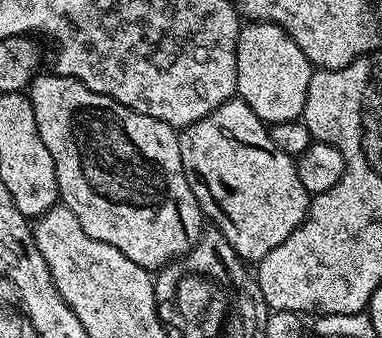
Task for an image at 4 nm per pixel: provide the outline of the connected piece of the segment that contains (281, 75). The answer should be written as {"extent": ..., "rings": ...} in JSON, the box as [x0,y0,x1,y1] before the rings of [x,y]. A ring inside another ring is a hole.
{"extent":[236,22,314,125],"rings":[[[249,22],[241,26],[236,46],[236,95],[256,116],[271,125],[300,119],[314,68],[306,53],[278,25]]]}

